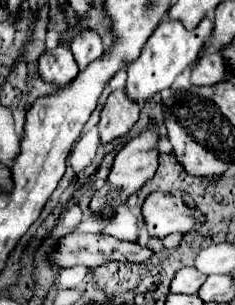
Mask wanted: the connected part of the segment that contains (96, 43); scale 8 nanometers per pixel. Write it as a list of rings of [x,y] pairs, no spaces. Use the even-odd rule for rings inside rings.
[[[95,30],[79,32],[71,42],[71,50],[79,64],[79,70],[85,70],[91,62],[95,62],[103,56],[103,44]]]

